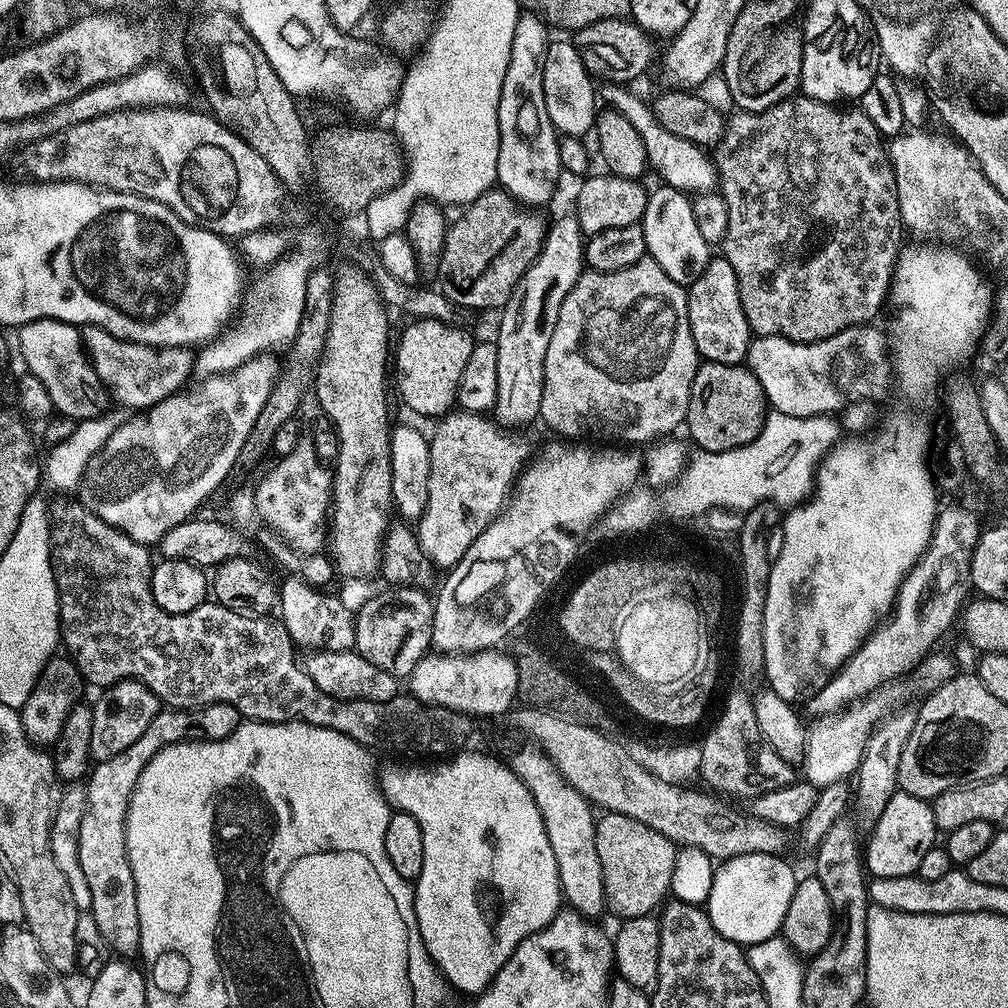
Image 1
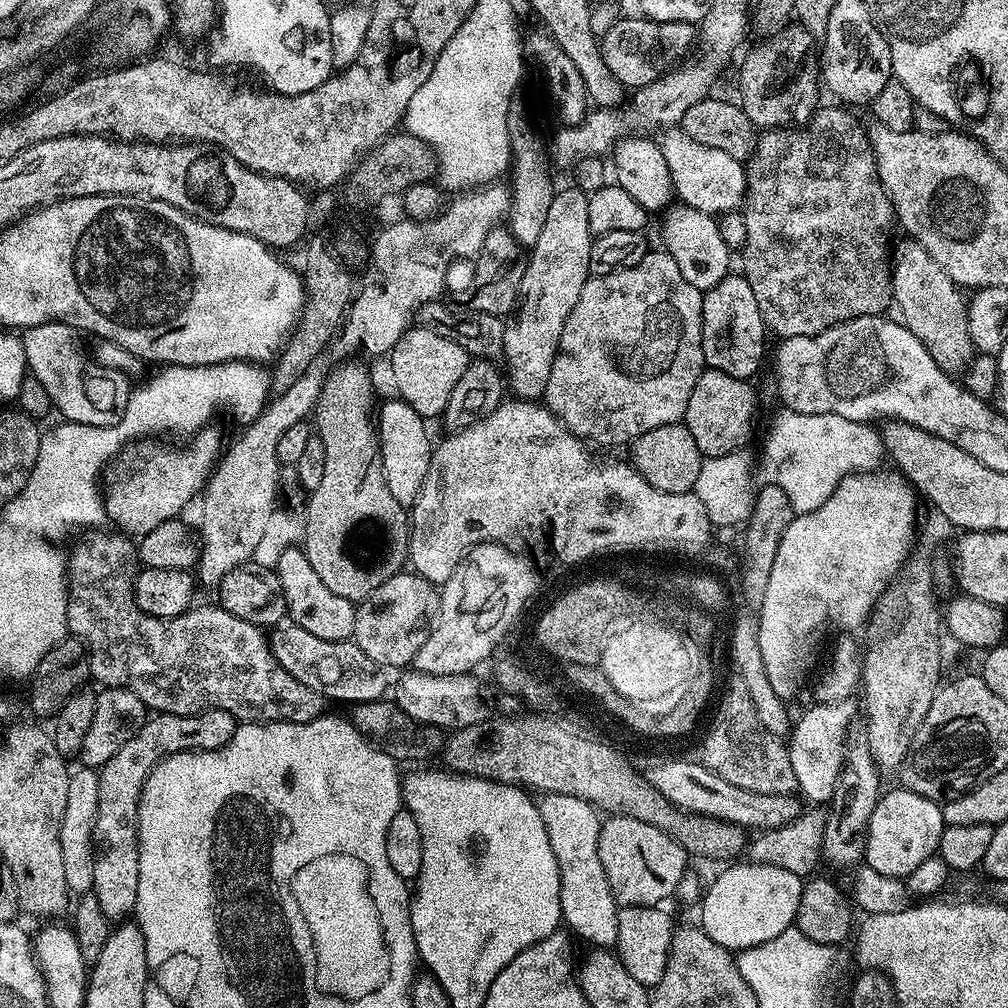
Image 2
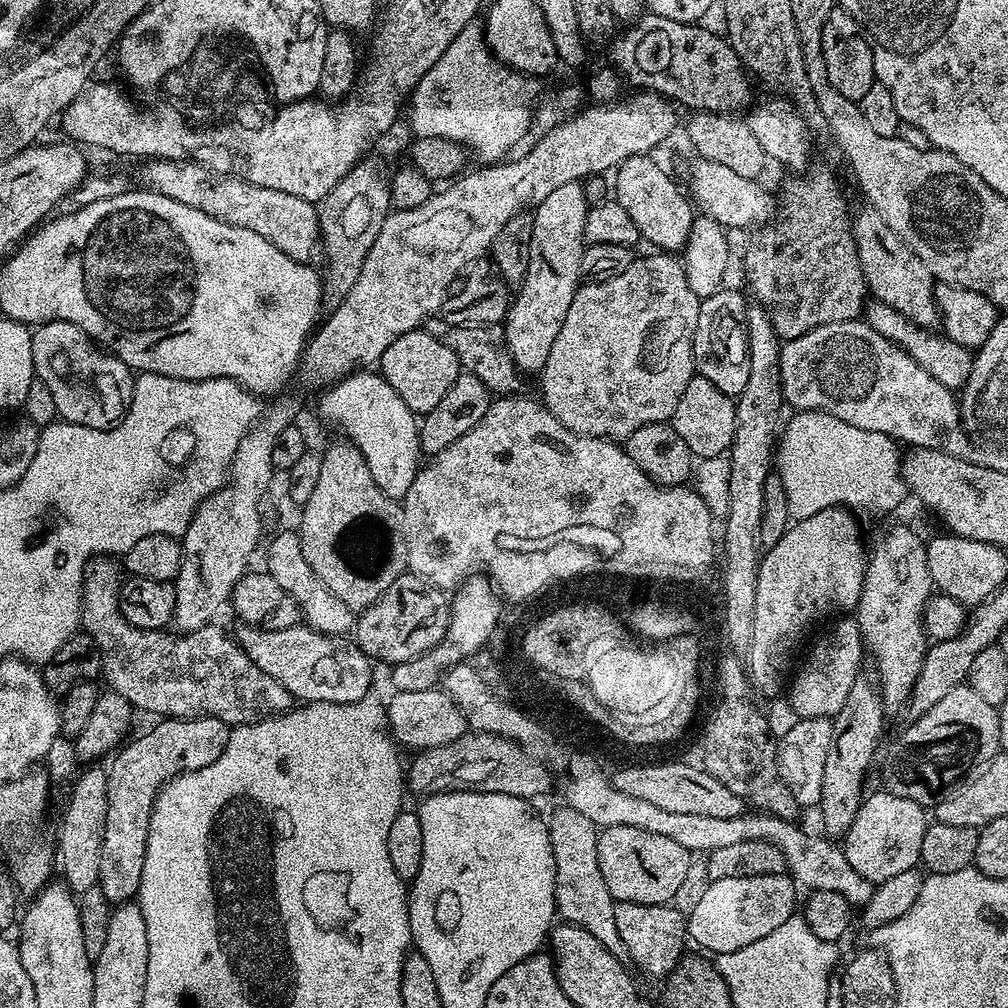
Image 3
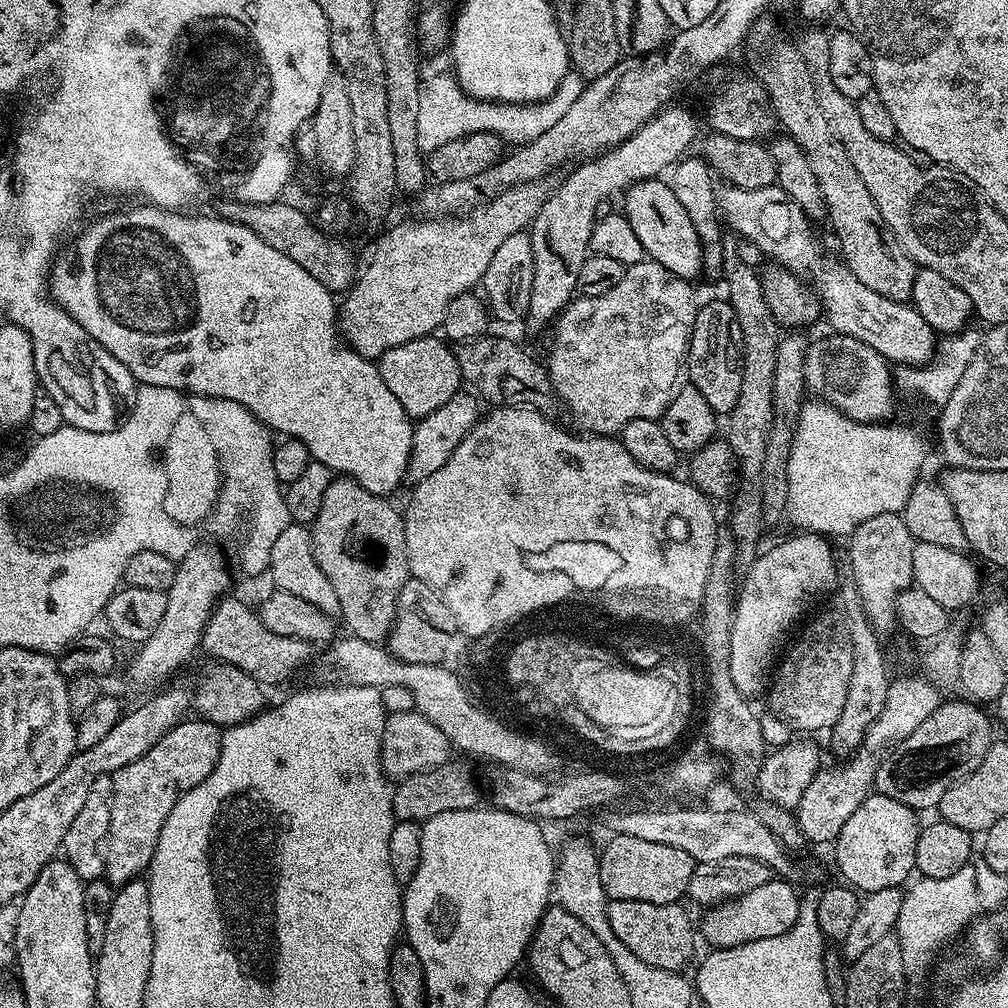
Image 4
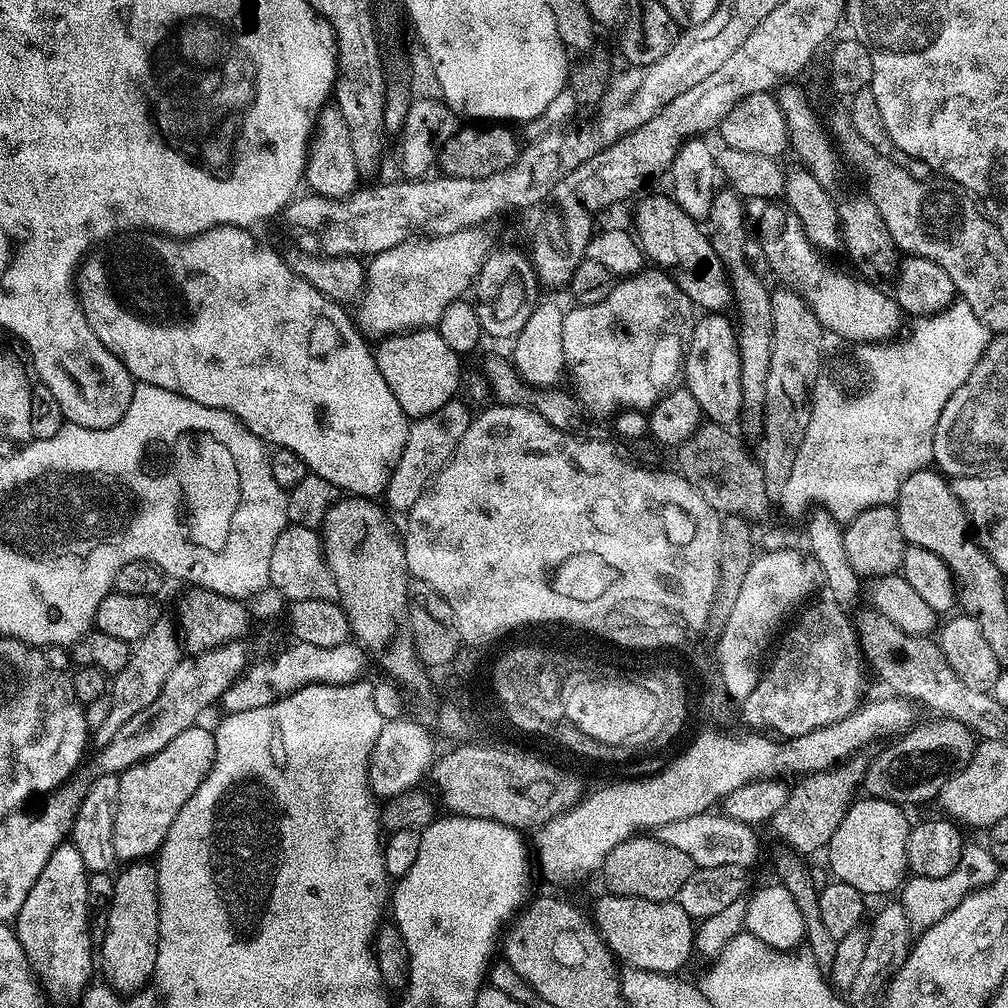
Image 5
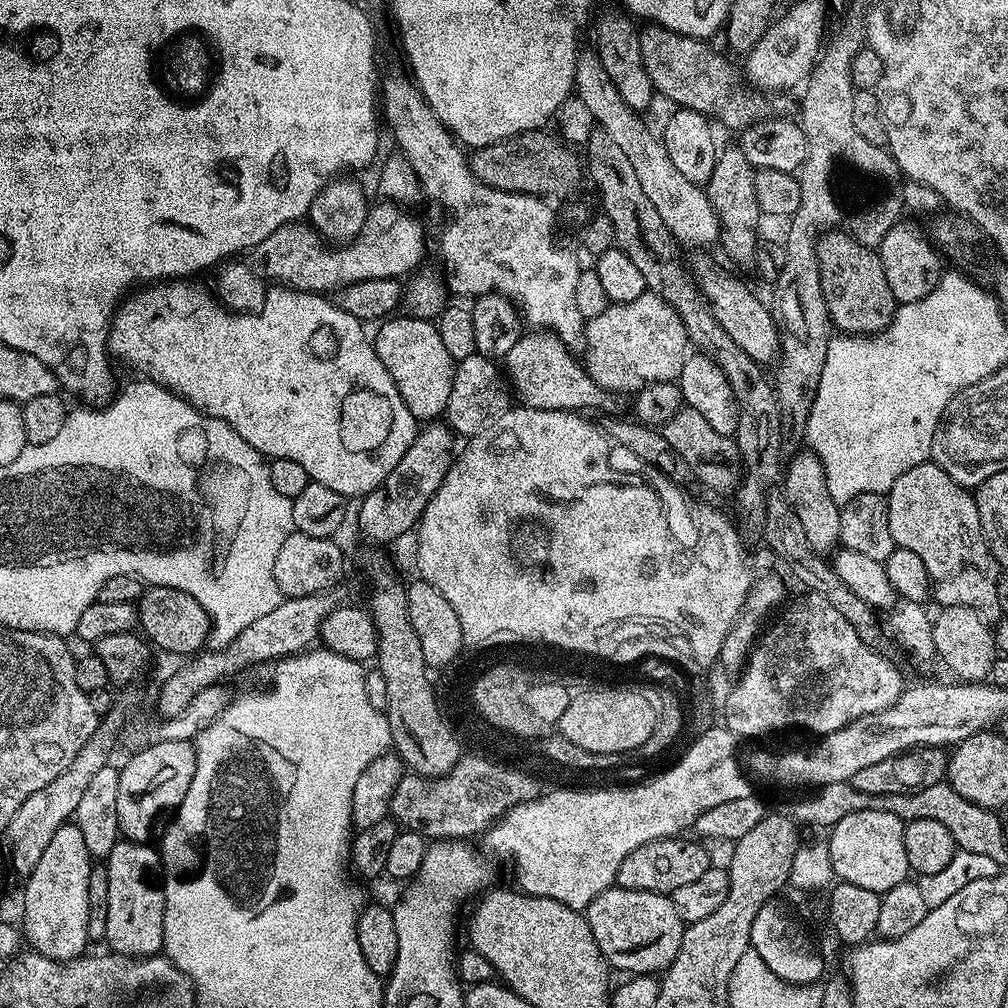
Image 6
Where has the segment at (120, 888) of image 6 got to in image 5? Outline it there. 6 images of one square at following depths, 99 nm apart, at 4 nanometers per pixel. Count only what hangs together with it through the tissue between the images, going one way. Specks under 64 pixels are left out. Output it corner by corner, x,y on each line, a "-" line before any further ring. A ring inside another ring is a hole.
132,862
119,869
115,877
114,898
104,940
98,945
98,956
104,959
107,981
118,990
141,989
156,974
158,938
160,937
160,903
158,878
152,862

